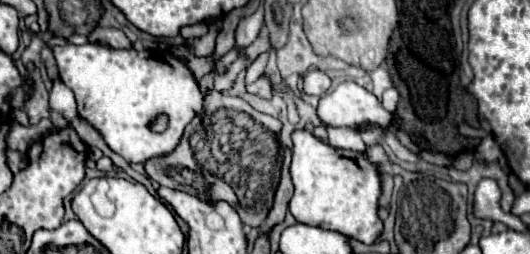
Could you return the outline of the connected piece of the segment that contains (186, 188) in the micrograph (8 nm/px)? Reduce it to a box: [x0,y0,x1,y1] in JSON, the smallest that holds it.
[144,90,282,228]

